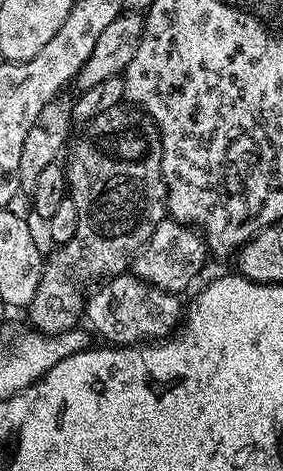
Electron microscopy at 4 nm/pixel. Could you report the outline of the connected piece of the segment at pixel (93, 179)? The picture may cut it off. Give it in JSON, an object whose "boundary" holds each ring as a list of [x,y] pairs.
{"boundary":[[[123,103],[100,111],[85,129],[87,137],[69,146],[70,162],[64,165],[68,195],[80,211],[80,227],[67,245],[45,258],[40,287],[28,307],[31,326],[47,335],[64,333],[83,320],[82,277],[109,279],[127,272],[157,225],[168,217],[158,124],[143,109]]]}

